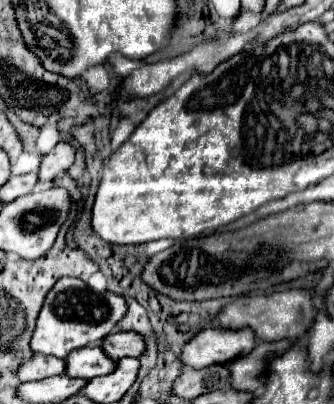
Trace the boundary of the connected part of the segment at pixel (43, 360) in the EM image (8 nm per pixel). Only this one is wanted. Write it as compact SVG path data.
M34 354L34 358L24 362L16 374L22 382L30 382L30 380L44 380L50 376L62 376L64 368L66 368L66 360L60 360L56 356Z

